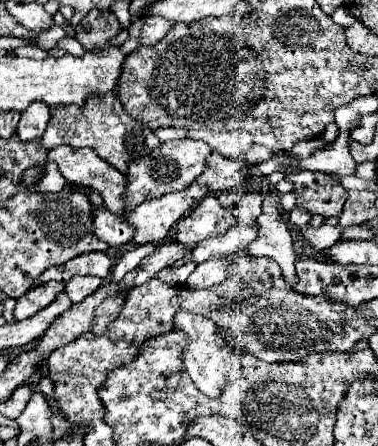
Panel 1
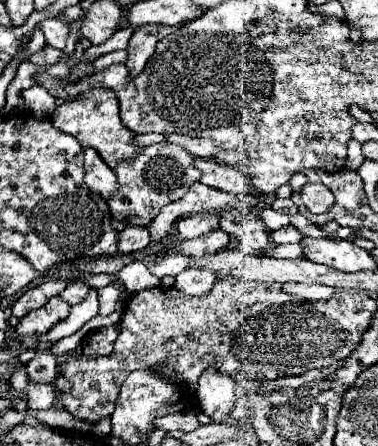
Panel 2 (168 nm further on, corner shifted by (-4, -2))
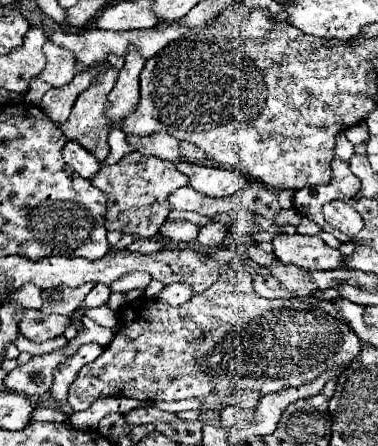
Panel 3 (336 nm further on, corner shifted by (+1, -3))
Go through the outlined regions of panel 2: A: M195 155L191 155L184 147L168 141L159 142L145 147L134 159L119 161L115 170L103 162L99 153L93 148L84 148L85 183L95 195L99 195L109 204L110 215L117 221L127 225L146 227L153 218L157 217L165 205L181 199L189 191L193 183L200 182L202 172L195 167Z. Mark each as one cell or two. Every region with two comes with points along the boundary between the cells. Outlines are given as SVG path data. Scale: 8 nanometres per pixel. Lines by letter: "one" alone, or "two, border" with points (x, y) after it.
A: two, border (114, 170), (117, 187), (108, 201)

